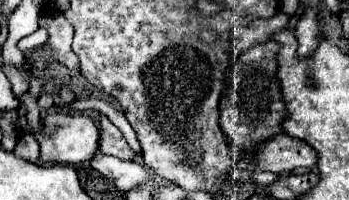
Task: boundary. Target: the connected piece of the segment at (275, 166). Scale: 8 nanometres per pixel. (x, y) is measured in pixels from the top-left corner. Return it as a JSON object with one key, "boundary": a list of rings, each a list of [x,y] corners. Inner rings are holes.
{"boundary":[[[281,133],[279,137],[275,137],[275,141],[267,141],[267,145],[259,149],[259,165],[251,165],[249,161],[249,167],[255,171],[281,173],[295,167],[311,169],[313,165],[317,165],[317,161],[317,151],[307,141]]]}

